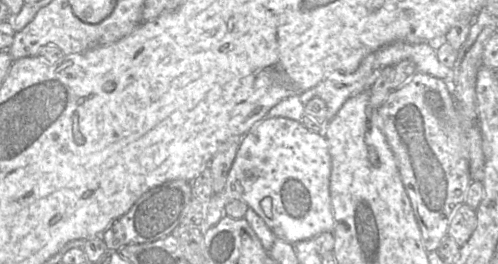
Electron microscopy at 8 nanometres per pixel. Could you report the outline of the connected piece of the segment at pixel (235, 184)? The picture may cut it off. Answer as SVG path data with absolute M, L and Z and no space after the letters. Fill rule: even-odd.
M265 117L240 139L236 157L228 173L223 191L213 194L205 205L202 226L213 227L216 225L225 215L226 204L231 200L240 199L263 219L276 238L290 244L314 239L323 232L332 232L334 218L329 192L330 173L331 157L324 135L308 130L297 120L286 117ZM264 198L272 200L271 218L265 215L261 207Z

